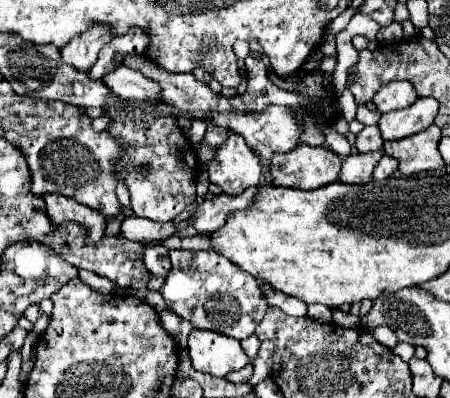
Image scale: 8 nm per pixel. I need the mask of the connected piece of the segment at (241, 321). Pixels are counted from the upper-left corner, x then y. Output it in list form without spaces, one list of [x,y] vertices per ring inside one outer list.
[[[171,250],[169,258],[171,270],[165,278],[161,294],[171,312],[189,320],[195,328],[213,330],[237,340],[245,340],[255,332],[269,304],[253,276],[247,276],[247,272],[237,268],[231,260],[215,250]]]

